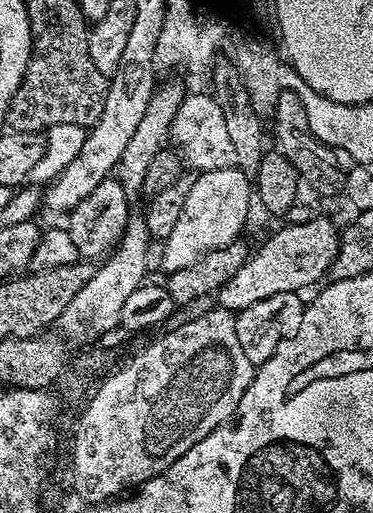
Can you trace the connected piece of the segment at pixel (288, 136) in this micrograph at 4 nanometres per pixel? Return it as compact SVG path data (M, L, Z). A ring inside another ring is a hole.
M285 92L277 98L273 113L275 119L275 140L278 151L290 160L299 173L302 183L307 184L315 192L323 196L331 196L343 192L345 178L349 178L349 170L353 163L351 155L345 150L329 146L321 142L313 134L309 126L309 114L305 114L305 106L295 92Z

